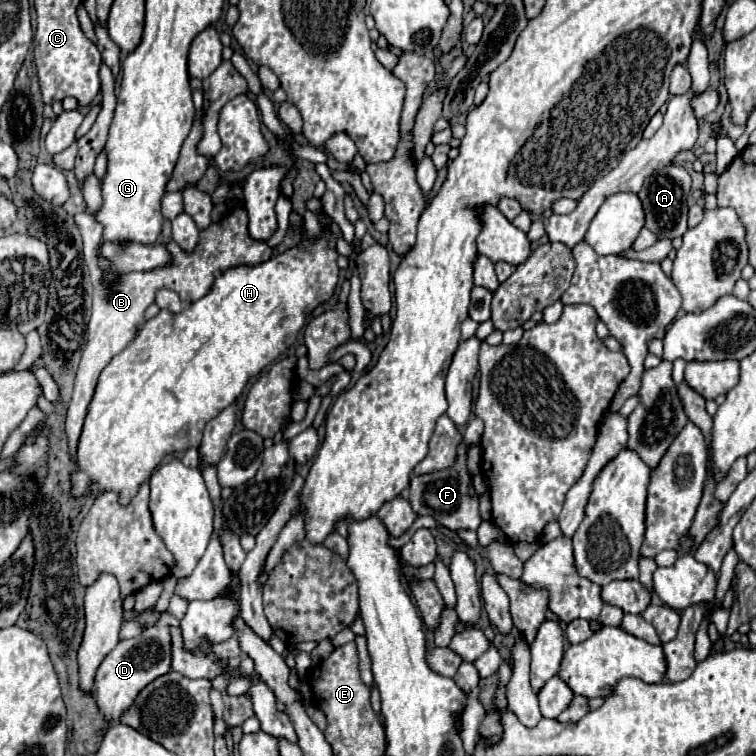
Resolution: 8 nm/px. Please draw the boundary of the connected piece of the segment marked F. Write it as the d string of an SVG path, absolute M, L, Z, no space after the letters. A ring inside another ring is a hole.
M460 442L456 460L450 468L414 476L410 480L410 504L412 504L414 512L418 512L420 516L424 516L424 514L434 516L442 526L446 526L450 530L476 530L482 522L480 512L478 512L478 496L470 494L472 476L466 466L466 450L468 450L466 442Z

